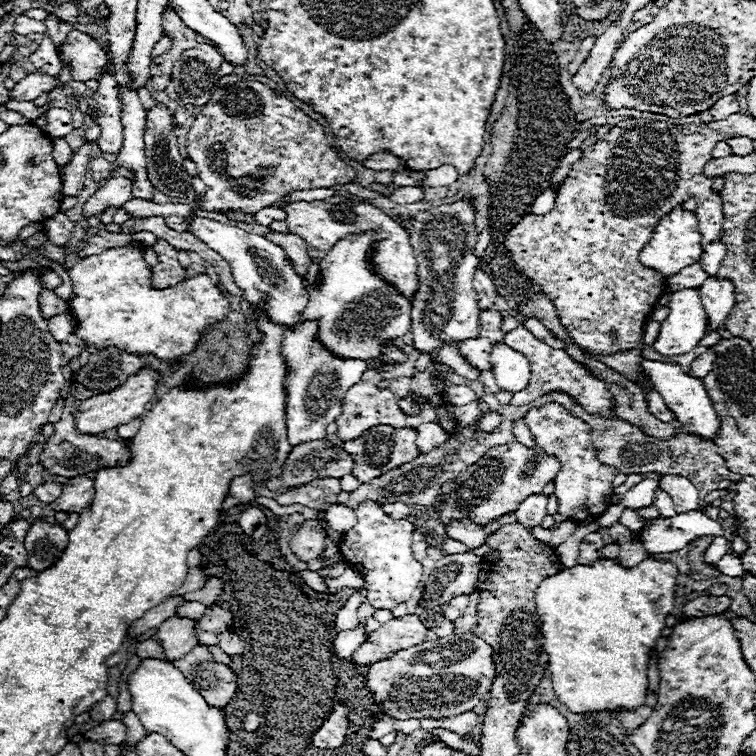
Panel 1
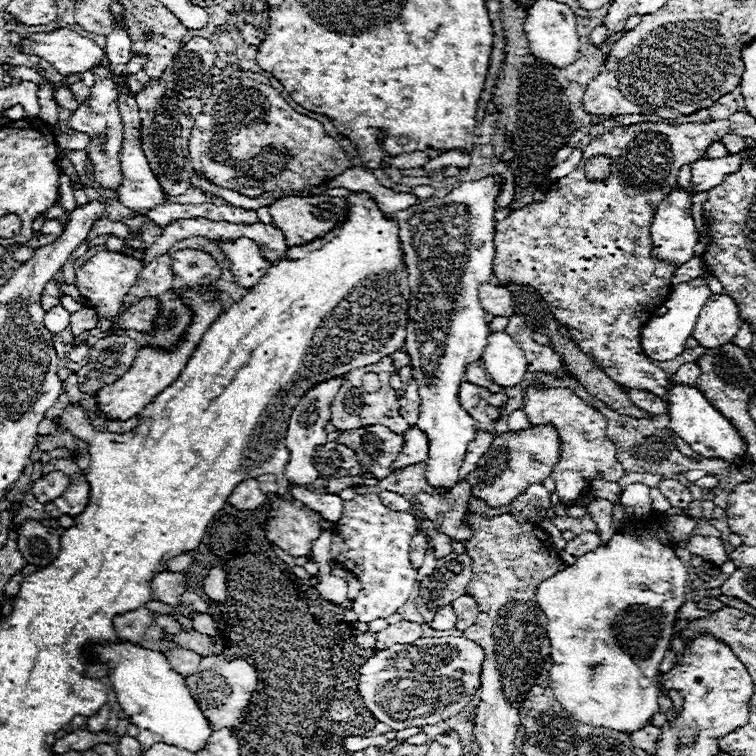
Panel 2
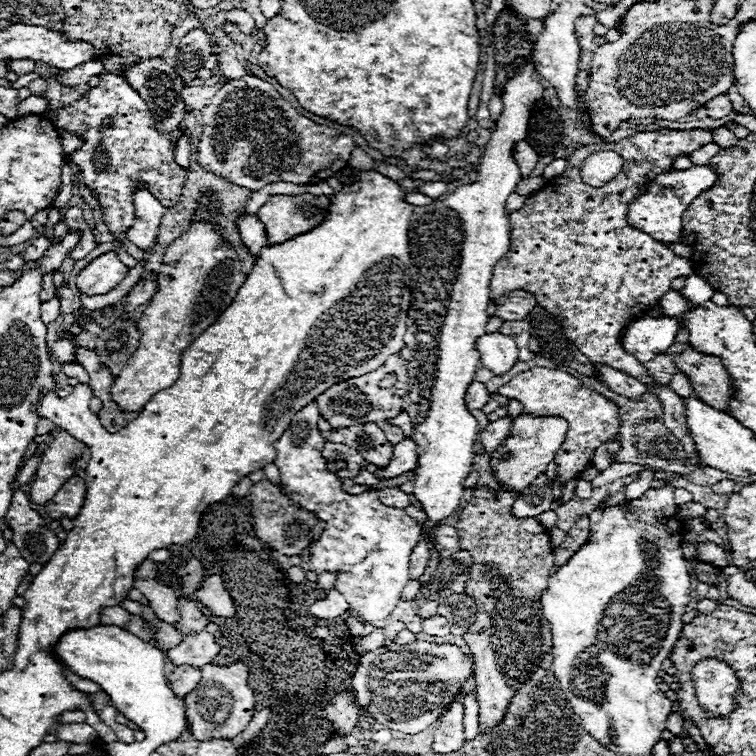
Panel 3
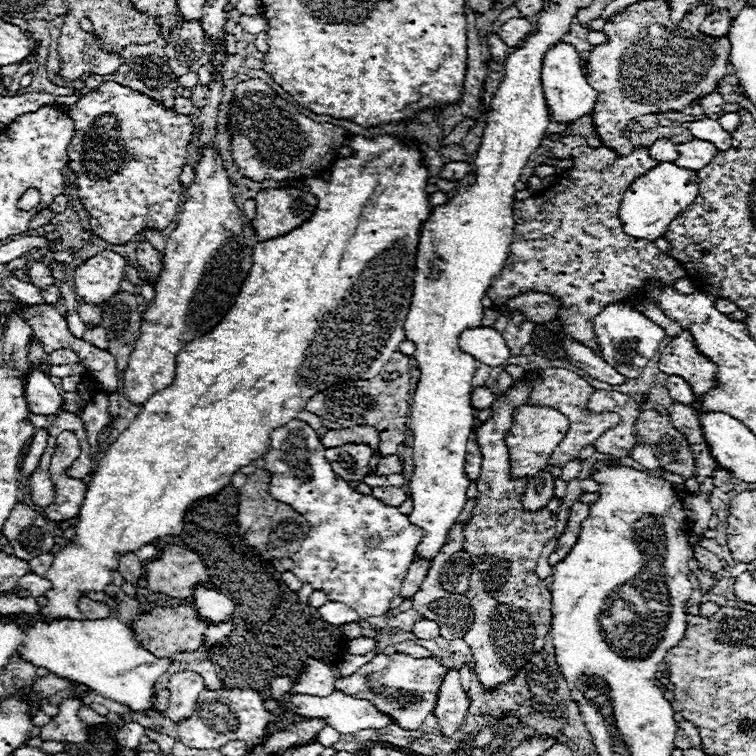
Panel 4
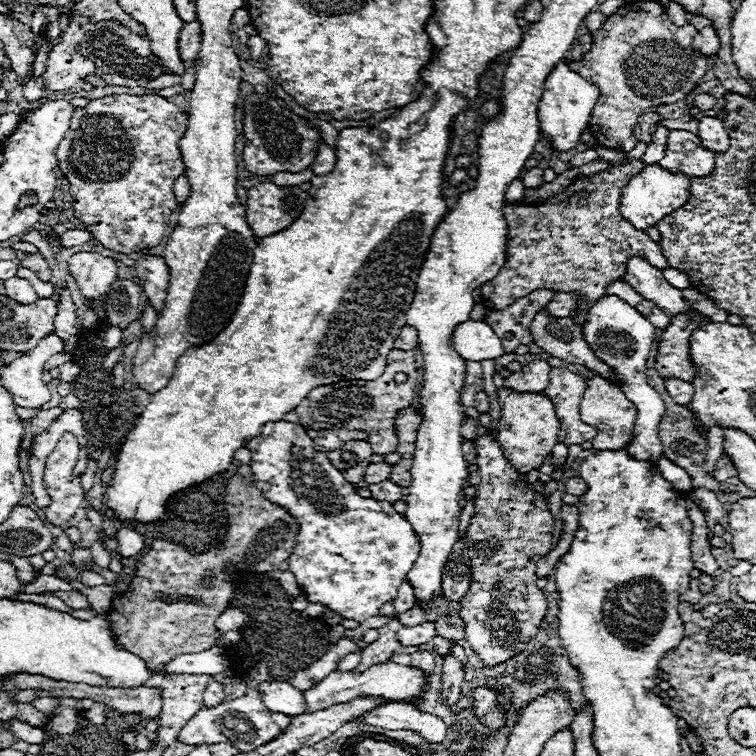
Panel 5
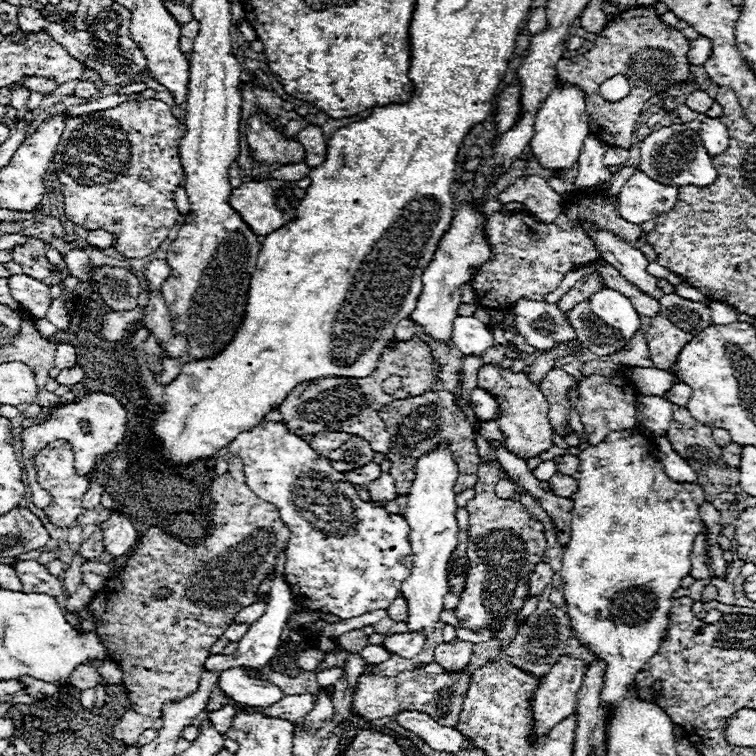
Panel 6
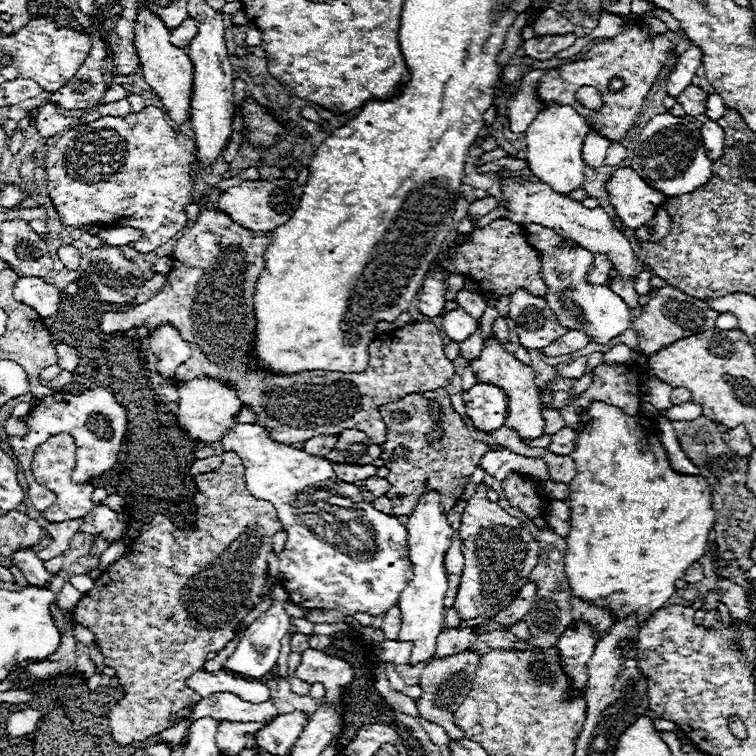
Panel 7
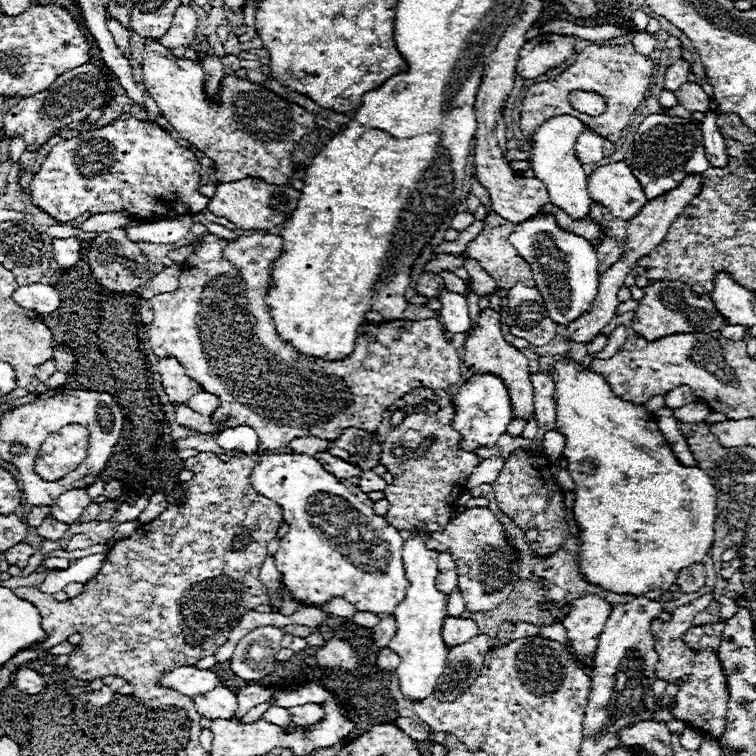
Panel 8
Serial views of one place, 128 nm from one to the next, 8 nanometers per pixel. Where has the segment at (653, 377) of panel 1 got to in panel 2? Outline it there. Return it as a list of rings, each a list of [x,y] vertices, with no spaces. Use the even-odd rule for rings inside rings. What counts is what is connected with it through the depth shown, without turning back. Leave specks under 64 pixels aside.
[[[670,382],[668,388],[668,416],[672,430],[690,444],[694,452],[706,458],[724,458],[726,462],[736,462],[738,456],[744,454],[744,442],[734,426],[706,400],[706,396],[696,388],[688,384],[674,384]]]

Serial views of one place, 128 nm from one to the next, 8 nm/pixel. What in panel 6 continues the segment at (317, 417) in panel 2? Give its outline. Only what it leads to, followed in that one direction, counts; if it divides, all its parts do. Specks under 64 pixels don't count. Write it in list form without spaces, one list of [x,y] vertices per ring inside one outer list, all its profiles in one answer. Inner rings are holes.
[[[264,422],[264,424],[256,426],[256,428],[250,430],[250,432],[238,434],[238,436],[230,442],[228,450],[230,450],[232,454],[236,454],[238,458],[242,458],[248,486],[250,486],[260,498],[264,498],[266,502],[272,502],[272,504],[280,510],[282,522],[284,522],[284,524],[290,528],[290,532],[292,532],[290,542],[288,542],[288,546],[286,546],[288,562],[286,562],[286,568],[284,568],[284,578],[286,578],[286,582],[288,582],[288,586],[290,586],[290,590],[292,590],[292,594],[294,594],[294,600],[296,600],[302,608],[320,610],[320,612],[330,612],[330,614],[334,614],[334,616],[340,616],[340,618],[348,620],[348,618],[362,616],[362,614],[366,614],[366,612],[374,612],[374,610],[380,610],[380,608],[388,608],[388,606],[392,604],[392,600],[394,600],[394,598],[398,596],[398,592],[400,592],[400,584],[410,576],[410,572],[412,572],[412,562],[414,562],[414,554],[412,554],[410,540],[408,540],[410,528],[408,528],[404,516],[400,516],[400,514],[388,514],[388,512],[384,510],[384,506],[380,506],[380,504],[376,504],[376,502],[364,502],[364,500],[358,496],[358,490],[354,488],[354,484],[348,482],[342,472],[334,470],[328,458],[318,456],[302,436],[292,434],[282,422]]]

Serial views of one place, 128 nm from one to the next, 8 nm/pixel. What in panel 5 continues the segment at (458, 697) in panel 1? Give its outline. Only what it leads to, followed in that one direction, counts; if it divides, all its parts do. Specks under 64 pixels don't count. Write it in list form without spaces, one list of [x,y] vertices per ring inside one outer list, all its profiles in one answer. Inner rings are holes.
[[[382,662],[374,664],[368,670],[356,674],[356,672],[330,672],[322,682],[318,682],[314,688],[304,692],[308,712],[328,708],[340,702],[350,702],[352,698],[368,696],[368,698],[384,698],[386,702],[408,702],[408,704],[418,704],[422,702],[424,686],[428,682],[428,674],[420,668],[414,666],[402,666],[396,662]]]

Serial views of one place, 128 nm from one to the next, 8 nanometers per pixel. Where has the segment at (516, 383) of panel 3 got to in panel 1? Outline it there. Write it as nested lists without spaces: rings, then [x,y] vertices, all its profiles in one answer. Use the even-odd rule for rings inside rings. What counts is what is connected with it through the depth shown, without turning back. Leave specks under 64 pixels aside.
[[[552,402],[540,408],[532,408],[526,414],[526,424],[534,436],[538,448],[552,454],[560,462],[560,474],[554,478],[554,494],[558,498],[558,512],[562,516],[574,518],[578,524],[590,524],[604,514],[612,504],[612,482],[618,470],[614,466],[600,464],[594,456],[596,448],[590,440],[590,428],[580,418],[570,416],[560,404]]]

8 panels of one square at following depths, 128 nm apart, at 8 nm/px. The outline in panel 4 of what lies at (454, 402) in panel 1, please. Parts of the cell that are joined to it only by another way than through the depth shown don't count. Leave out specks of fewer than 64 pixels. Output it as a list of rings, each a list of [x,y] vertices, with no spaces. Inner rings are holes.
[[[474,386],[472,388],[472,406],[476,410],[490,408],[494,400],[496,400],[496,396],[490,392],[490,388],[486,388],[486,386]]]

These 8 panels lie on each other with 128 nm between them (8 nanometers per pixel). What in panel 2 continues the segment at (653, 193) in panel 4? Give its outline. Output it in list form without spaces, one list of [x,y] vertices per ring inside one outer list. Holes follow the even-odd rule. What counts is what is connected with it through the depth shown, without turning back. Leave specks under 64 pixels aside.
[[[728,154],[724,158],[712,158],[712,160],[698,160],[692,164],[692,184],[696,186],[696,192],[712,190],[718,186],[726,174],[738,172],[742,166],[744,154]],[[680,188],[672,190],[672,194],[668,198],[664,198],[664,202],[658,206],[654,222],[650,226],[650,234],[652,234],[652,242],[654,242],[652,258],[664,260],[674,266],[682,266],[684,262],[694,258],[694,246],[698,244],[698,230],[696,230],[690,206],[692,206],[692,200]]]

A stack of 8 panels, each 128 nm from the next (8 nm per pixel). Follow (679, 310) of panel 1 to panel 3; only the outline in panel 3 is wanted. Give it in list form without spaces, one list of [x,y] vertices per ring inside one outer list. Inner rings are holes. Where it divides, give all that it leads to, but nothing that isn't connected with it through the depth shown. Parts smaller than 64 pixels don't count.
[[[692,274],[692,276],[686,278],[686,284],[680,290],[680,294],[684,294],[684,298],[688,298],[690,304],[700,306],[700,304],[712,300],[714,290],[712,290],[712,286],[708,286],[708,282],[704,282],[704,278]],[[642,316],[628,324],[626,334],[622,338],[622,346],[626,352],[634,354],[640,362],[650,362],[658,354],[664,354],[676,340],[682,324],[676,318],[662,316]]]

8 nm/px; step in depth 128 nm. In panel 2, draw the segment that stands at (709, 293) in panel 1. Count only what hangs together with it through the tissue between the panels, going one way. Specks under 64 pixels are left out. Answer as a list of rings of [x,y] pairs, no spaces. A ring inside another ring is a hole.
[[[714,294],[704,304],[700,318],[694,326],[692,338],[704,348],[718,348],[732,342],[734,334],[740,330],[740,316],[736,302],[726,294]]]

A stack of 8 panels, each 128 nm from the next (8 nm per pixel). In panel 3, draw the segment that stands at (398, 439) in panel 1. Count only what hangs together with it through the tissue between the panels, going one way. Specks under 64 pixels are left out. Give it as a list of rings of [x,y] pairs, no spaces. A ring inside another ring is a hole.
[[[372,422],[334,430],[328,436],[328,442],[340,442],[340,444],[360,450],[362,458],[378,468],[388,466],[394,452],[394,446],[388,442],[384,430],[380,430],[380,426]]]

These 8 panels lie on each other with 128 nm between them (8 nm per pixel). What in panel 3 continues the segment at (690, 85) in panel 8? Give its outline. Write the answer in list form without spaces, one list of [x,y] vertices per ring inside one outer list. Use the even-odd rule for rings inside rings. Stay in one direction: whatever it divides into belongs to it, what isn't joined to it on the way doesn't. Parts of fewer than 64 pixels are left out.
[[[720,94],[720,96],[712,98],[710,102],[706,102],[706,104],[704,104],[704,108],[708,110],[708,116],[710,116],[710,118],[714,118],[714,120],[724,118],[724,116],[728,116],[728,114],[732,114],[732,112],[734,112],[732,102],[730,102],[730,98],[728,98],[726,94]]]

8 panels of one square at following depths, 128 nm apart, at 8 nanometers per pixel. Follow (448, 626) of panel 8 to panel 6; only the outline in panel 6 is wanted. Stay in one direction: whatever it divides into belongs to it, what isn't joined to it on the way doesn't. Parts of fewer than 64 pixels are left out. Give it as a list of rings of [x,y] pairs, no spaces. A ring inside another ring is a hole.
[[[456,640],[452,644],[440,644],[434,650],[434,660],[444,666],[444,670],[464,670],[472,656],[472,644]]]

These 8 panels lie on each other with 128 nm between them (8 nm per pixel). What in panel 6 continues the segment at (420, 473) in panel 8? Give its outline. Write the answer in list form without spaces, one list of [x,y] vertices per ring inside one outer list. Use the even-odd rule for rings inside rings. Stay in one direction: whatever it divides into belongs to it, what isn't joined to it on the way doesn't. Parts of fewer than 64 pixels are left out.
[[[428,392],[408,400],[394,400],[380,410],[380,418],[386,422],[388,432],[392,434],[392,446],[386,452],[386,458],[392,462],[390,474],[396,482],[398,494],[408,494],[414,480],[414,464],[418,458],[432,450],[438,442],[450,442],[450,450],[460,468],[460,478],[456,482],[456,494],[472,488],[476,484],[476,476],[468,478],[468,470],[478,466],[478,450],[472,440],[472,424],[466,420],[464,412],[454,404],[454,396],[450,392]]]

